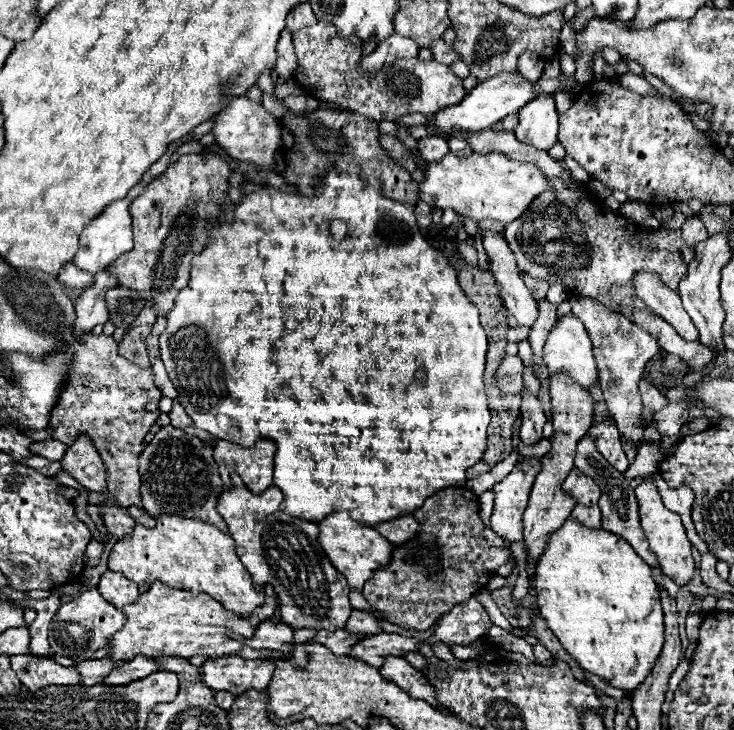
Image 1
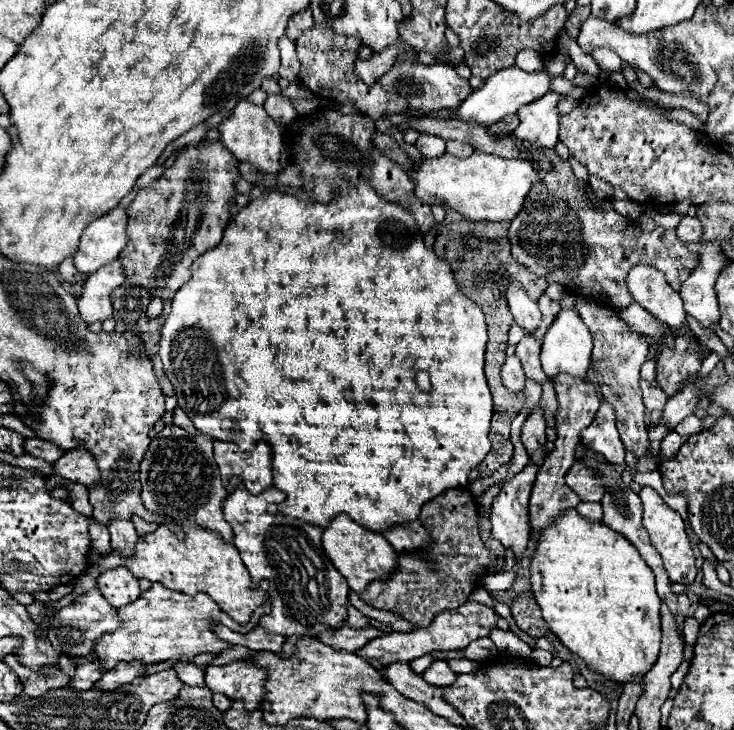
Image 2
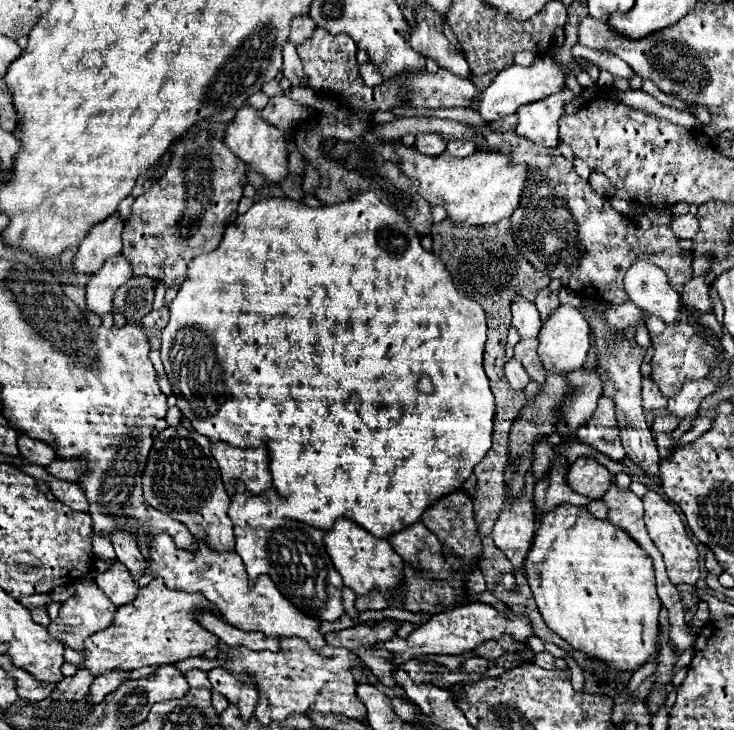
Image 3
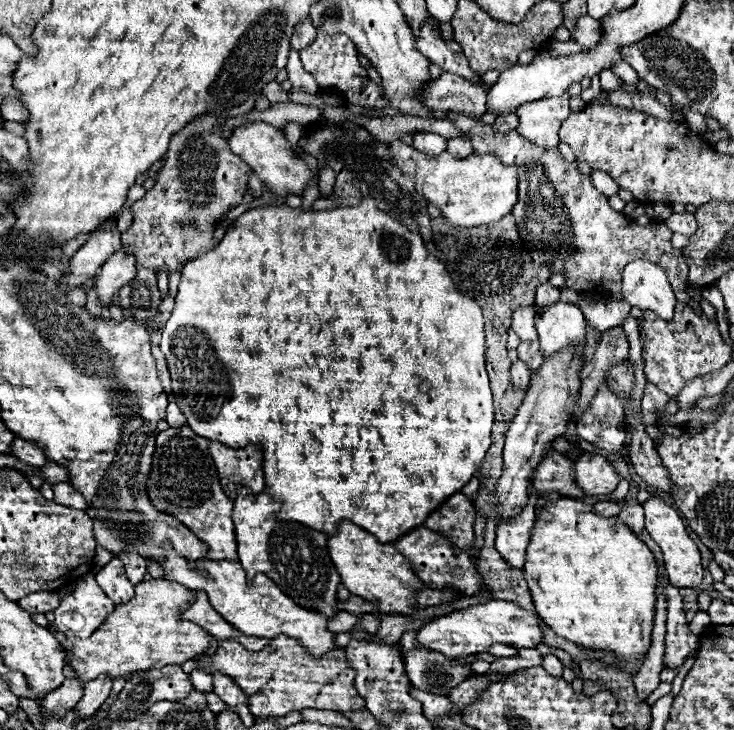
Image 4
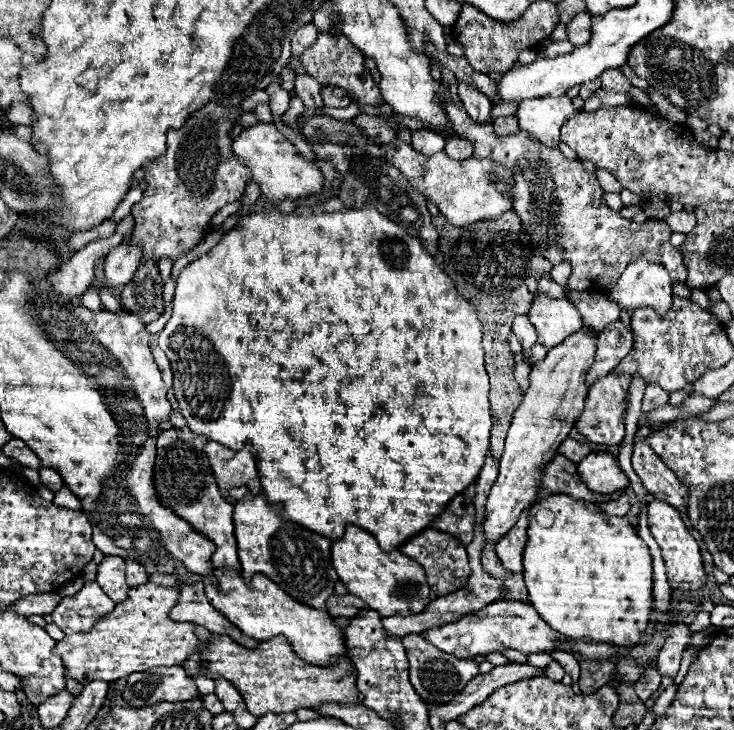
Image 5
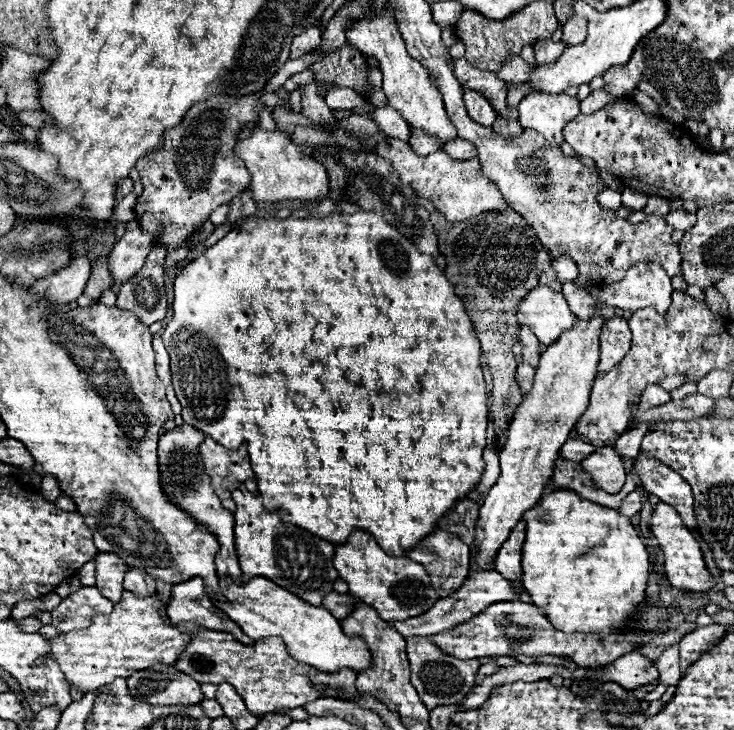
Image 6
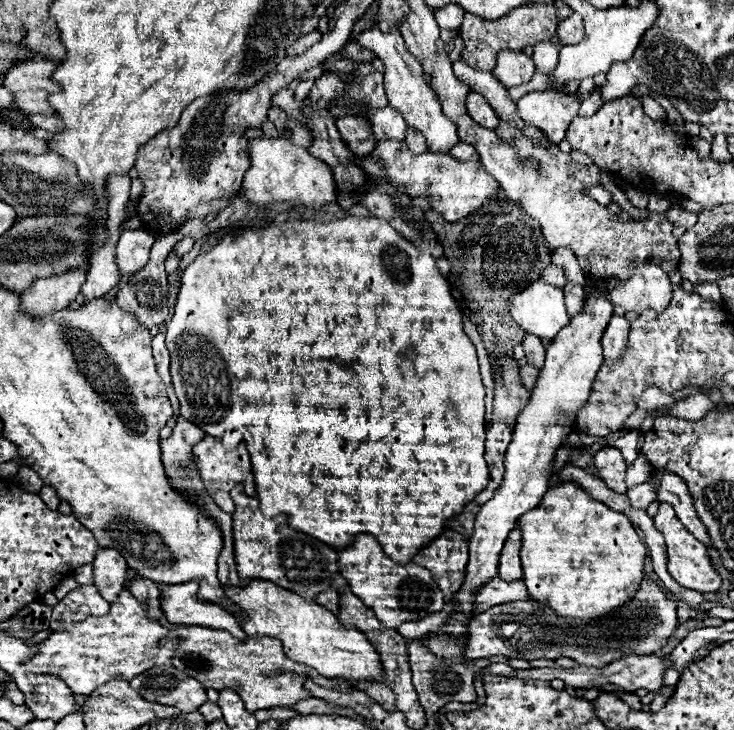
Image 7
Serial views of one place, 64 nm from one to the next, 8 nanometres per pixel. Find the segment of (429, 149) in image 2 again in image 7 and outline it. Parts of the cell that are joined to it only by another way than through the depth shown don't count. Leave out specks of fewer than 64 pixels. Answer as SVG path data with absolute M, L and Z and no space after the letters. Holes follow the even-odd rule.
M408 128L408 130L406 130L406 140L404 140L404 142L408 144L408 148L410 148L414 154L424 154L424 152L428 152L428 144L426 144L424 136L422 136L418 130L414 130L414 128Z

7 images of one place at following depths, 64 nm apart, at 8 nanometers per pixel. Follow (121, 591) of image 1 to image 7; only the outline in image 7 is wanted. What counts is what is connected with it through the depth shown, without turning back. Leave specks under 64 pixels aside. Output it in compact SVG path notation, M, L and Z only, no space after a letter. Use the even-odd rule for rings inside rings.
M102 548L94 556L94 586L104 600L114 602L118 592L124 590L124 580L128 572L126 560L114 548Z

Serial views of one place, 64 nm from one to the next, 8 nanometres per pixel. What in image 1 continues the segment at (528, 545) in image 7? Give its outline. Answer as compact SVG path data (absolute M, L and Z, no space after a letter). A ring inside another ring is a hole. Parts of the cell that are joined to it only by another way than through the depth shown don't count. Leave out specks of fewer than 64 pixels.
M568 518L566 524L550 536L548 548L536 566L534 586L542 618L584 672L600 676L624 692L634 692L640 682L648 678L664 646L660 590L650 574L650 566L640 560L626 540L602 528L590 530Z

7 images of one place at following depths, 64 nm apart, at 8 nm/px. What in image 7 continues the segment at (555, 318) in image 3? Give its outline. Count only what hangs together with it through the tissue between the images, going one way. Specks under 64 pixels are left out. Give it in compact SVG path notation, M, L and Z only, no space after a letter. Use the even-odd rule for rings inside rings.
M542 280L532 282L510 300L510 314L520 328L548 342L554 340L556 332L570 320L562 290Z

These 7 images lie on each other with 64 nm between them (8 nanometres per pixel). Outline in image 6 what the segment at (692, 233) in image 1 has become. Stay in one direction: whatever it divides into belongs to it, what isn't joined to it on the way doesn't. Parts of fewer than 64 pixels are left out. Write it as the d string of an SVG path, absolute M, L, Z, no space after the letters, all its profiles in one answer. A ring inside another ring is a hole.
M672 210L672 212L666 216L666 222L668 222L674 230L688 232L688 230L696 224L696 214L690 214L690 212L686 212L686 210Z

